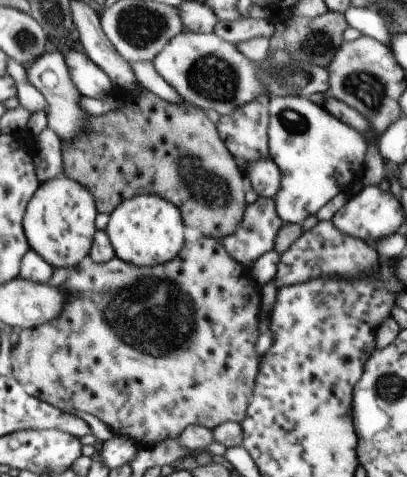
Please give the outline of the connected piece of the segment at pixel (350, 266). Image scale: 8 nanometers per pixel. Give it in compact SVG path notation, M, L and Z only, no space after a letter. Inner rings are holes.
M323 221L318 222L310 231L304 231L302 236L279 256L274 281L278 288L300 285L323 277L356 281L372 275L379 269L379 254L374 245L370 246L361 239L343 234L331 221Z

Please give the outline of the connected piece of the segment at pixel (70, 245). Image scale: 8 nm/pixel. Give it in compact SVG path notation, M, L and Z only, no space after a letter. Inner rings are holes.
M64 173L57 178L44 182L44 185L39 187L39 191L31 199L23 223L27 242L31 244L32 251L42 256L56 269L62 267L74 268L78 264L78 260L87 257L90 254L91 246L94 244L94 230L96 230L94 218L96 218L97 206L94 206L95 200L92 200L94 194L80 182L75 182L74 179Z

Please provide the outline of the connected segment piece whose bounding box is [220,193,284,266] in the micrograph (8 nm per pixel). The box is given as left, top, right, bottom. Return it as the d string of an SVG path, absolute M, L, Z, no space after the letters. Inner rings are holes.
M250 193L248 210L237 232L220 242L238 262L249 266L274 249L275 237L283 225L273 198L254 197Z

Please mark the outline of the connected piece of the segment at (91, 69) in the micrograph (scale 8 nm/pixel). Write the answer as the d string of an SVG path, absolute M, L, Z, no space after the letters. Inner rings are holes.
M70 49L65 56L72 83L77 87L82 97L103 99L109 96L112 88L111 78L96 66L86 52L76 52Z

